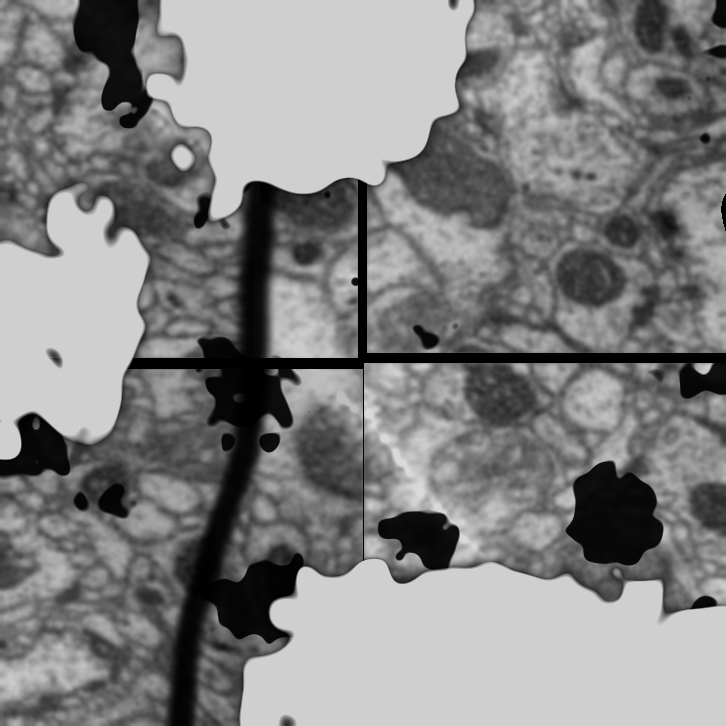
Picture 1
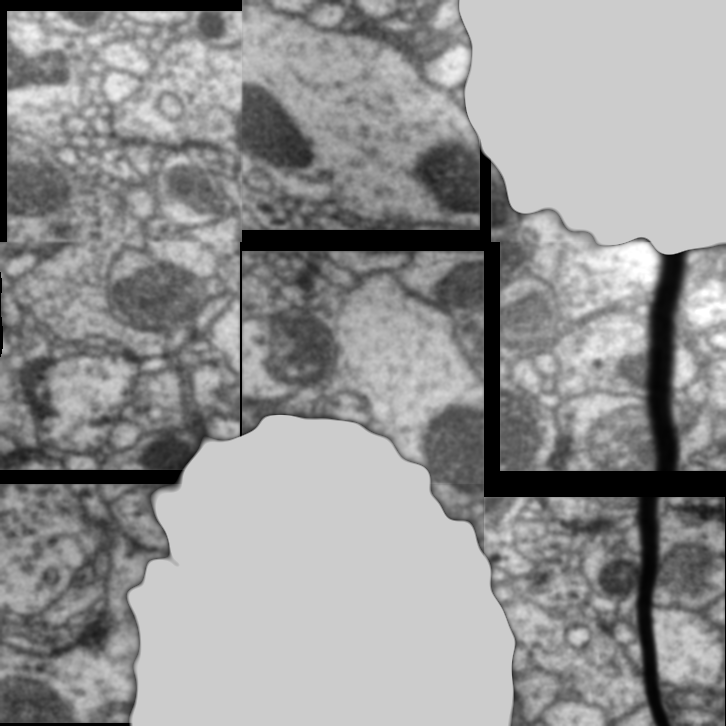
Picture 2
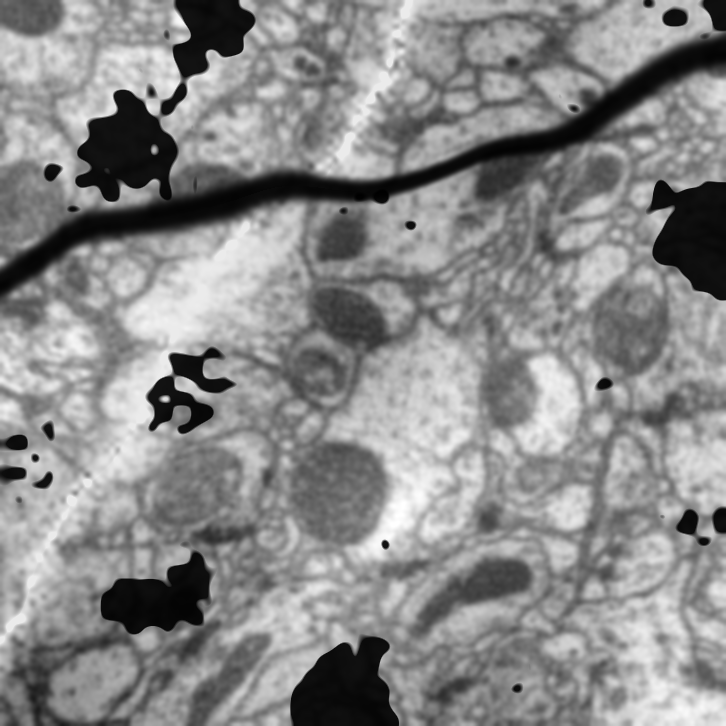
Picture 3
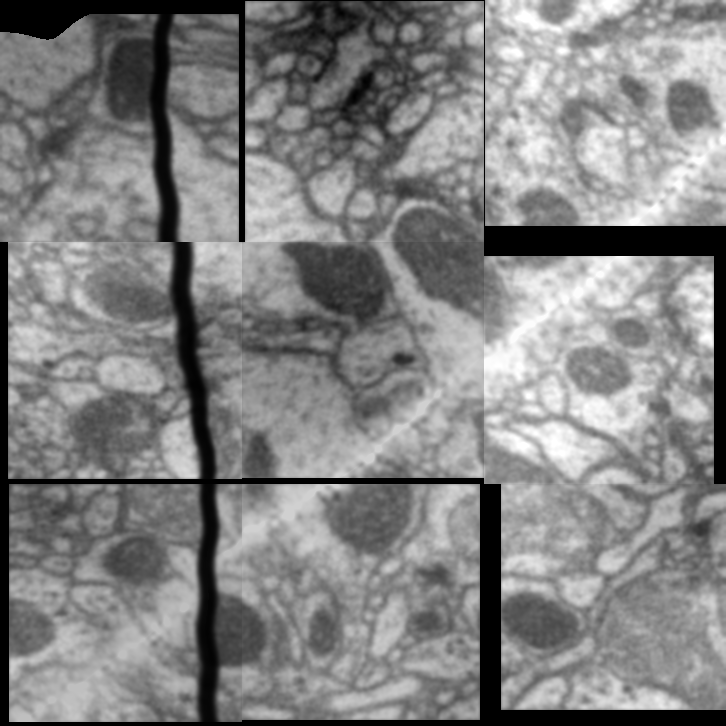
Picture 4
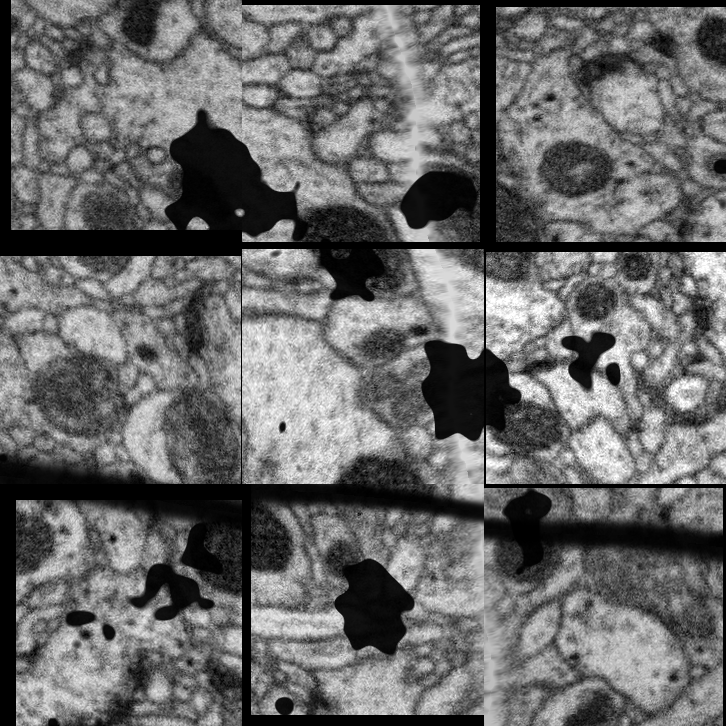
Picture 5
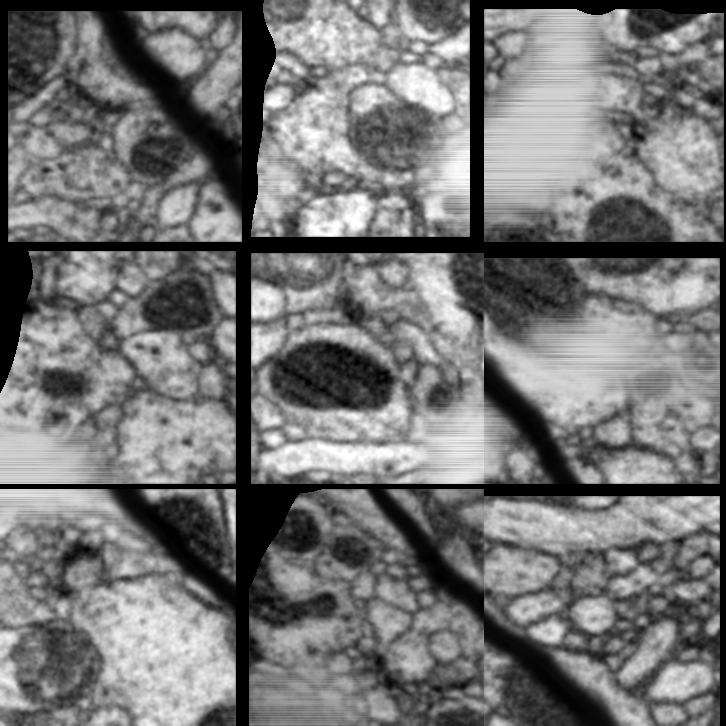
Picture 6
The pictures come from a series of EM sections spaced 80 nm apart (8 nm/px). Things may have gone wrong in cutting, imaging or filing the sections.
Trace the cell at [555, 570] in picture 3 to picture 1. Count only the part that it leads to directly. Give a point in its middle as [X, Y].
[142, 521]

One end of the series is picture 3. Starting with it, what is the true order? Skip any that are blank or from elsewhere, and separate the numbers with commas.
3, 2, 6, 5, 4, 1

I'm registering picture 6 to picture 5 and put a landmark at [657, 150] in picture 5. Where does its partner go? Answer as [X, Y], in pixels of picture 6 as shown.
[716, 217]

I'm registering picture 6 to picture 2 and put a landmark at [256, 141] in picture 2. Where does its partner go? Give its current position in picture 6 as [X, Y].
[527, 712]

